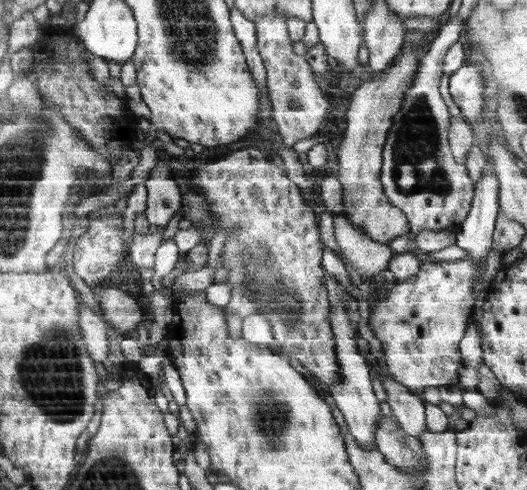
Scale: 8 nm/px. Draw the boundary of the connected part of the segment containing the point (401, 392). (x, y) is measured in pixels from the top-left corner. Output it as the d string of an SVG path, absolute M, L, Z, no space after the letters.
M390 376L383 377L382 385L396 420L410 436L418 438L424 432L425 406L407 386Z

